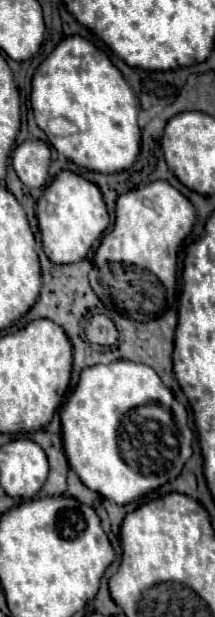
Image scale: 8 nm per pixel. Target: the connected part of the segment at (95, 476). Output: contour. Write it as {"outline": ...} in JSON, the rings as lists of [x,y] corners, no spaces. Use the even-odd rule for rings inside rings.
{"outline":[[[134,361],[86,367],[62,411],[62,441],[70,467],[88,489],[118,505],[168,483],[168,463],[170,479],[178,477],[192,455],[193,439],[184,406],[152,367]]]}

